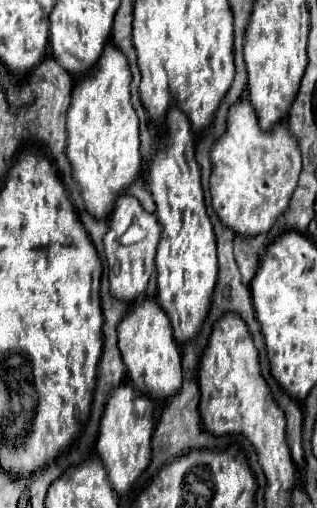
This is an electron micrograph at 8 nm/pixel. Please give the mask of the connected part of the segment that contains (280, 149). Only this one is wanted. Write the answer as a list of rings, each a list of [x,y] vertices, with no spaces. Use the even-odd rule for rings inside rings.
[[[243,94],[239,98],[239,104],[233,104],[233,108],[227,114],[225,136],[221,136],[219,142],[211,146],[211,164],[213,168],[211,168],[209,190],[211,190],[211,206],[215,214],[235,234],[257,236],[261,232],[267,232],[275,224],[277,216],[281,216],[283,210],[287,208],[289,198],[293,196],[299,174],[301,174],[301,152],[299,152],[295,136],[283,124],[275,124],[273,130],[263,132],[257,122],[253,106]]]

